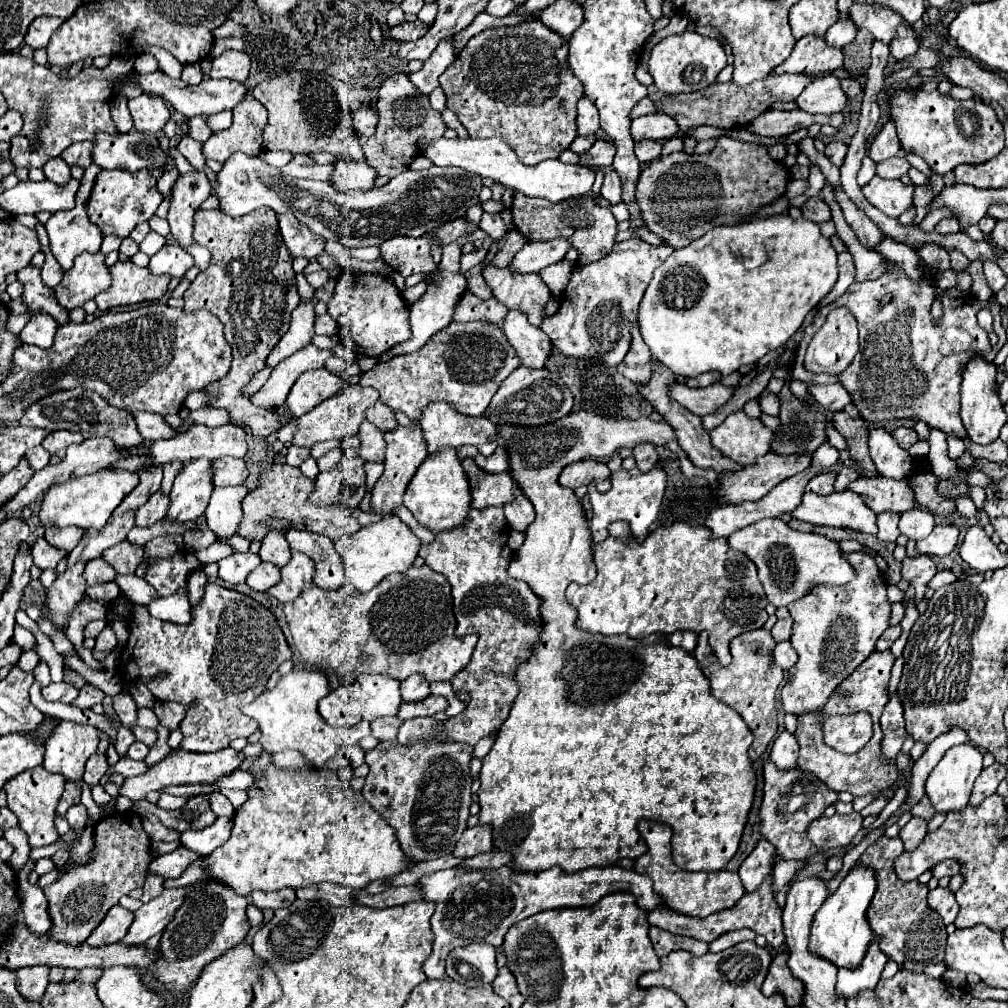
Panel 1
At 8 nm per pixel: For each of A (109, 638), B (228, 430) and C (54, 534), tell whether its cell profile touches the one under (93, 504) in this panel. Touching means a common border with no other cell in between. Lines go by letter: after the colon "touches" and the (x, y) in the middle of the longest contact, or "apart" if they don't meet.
A: apart
B: touches (124, 469)
C: touches (64, 527)

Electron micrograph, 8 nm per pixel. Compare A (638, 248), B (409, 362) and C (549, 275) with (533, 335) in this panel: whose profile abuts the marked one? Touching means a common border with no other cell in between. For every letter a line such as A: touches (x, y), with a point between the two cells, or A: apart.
A: touches (546, 335)
B: touches (510, 344)
C: apart

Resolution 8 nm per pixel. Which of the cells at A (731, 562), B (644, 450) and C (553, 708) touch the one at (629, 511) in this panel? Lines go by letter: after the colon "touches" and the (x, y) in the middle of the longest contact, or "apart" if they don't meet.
A: touches (609, 525)
B: touches (645, 471)
C: touches (589, 530)

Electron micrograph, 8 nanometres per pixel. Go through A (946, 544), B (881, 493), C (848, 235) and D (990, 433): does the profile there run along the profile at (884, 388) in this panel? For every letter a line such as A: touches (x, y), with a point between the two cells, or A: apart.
A: apart
B: apart
C: touches (871, 279)
D: touches (960, 386)

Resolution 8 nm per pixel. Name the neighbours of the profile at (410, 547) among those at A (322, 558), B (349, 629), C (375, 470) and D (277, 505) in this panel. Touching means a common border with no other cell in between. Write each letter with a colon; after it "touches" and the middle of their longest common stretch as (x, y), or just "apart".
A: touches (340, 561)
B: touches (379, 581)
C: apart
D: touches (348, 534)

